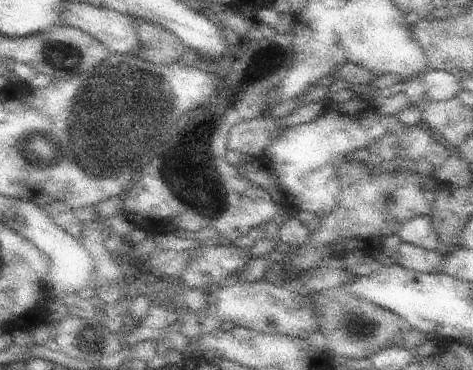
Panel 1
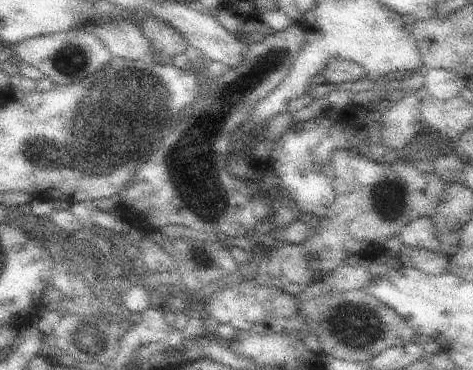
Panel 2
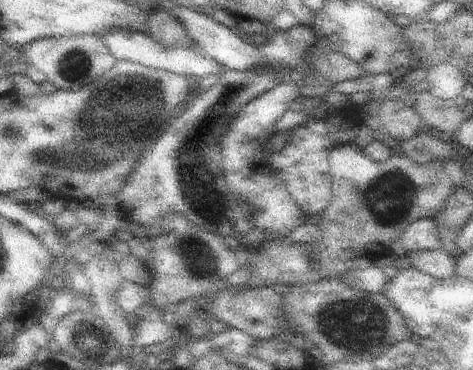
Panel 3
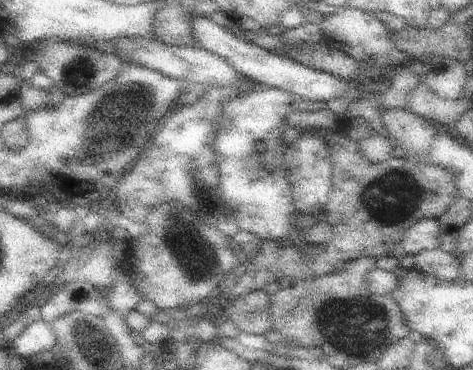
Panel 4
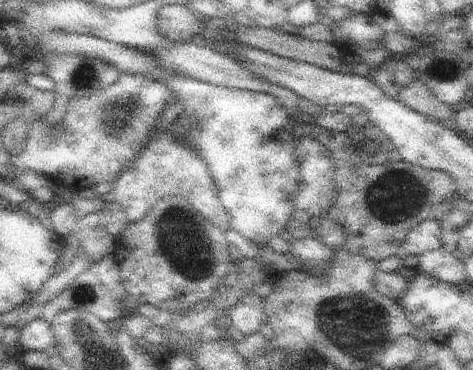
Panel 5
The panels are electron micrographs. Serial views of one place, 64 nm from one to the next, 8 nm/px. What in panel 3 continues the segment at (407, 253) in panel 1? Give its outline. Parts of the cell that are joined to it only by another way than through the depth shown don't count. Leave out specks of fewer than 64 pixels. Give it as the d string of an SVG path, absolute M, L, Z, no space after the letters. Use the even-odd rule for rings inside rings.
M441 248L409 252L405 258L409 260L411 268L415 268L415 270L419 270L419 272L435 278L435 280L445 280L445 278L455 276L457 260Z

